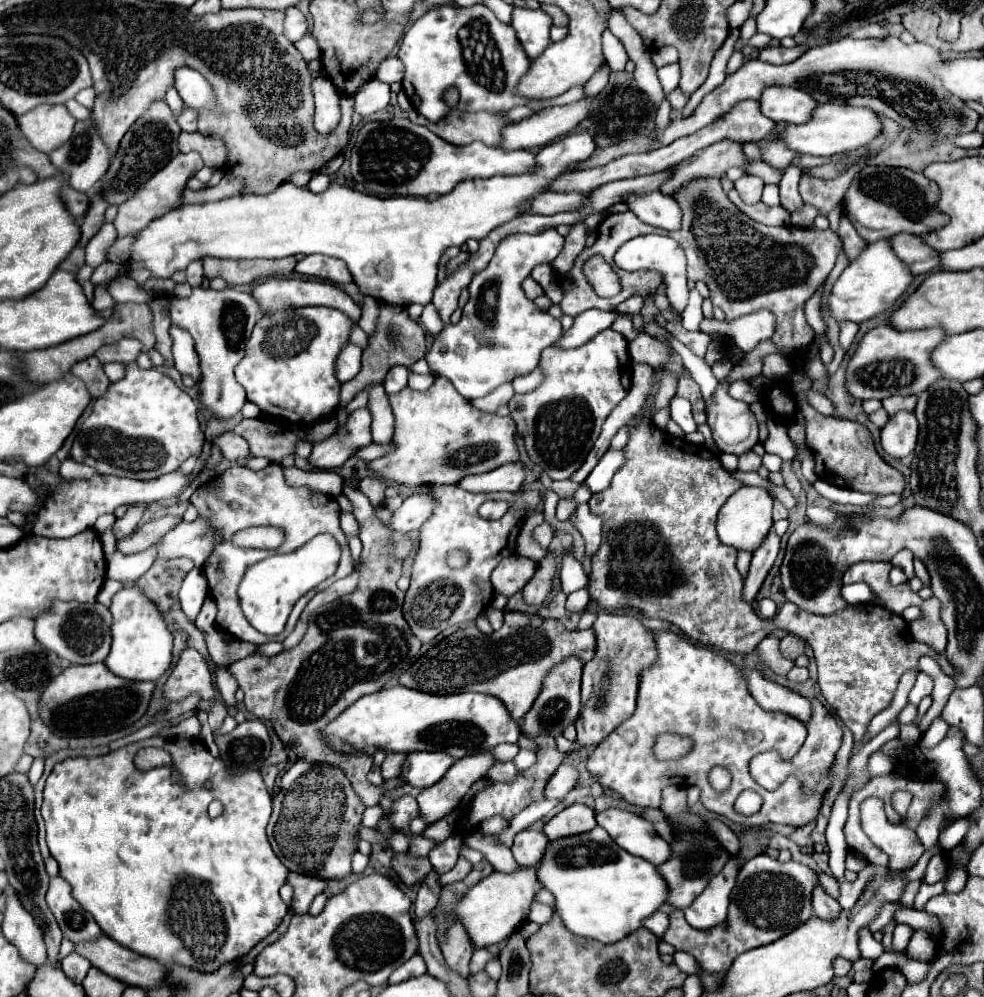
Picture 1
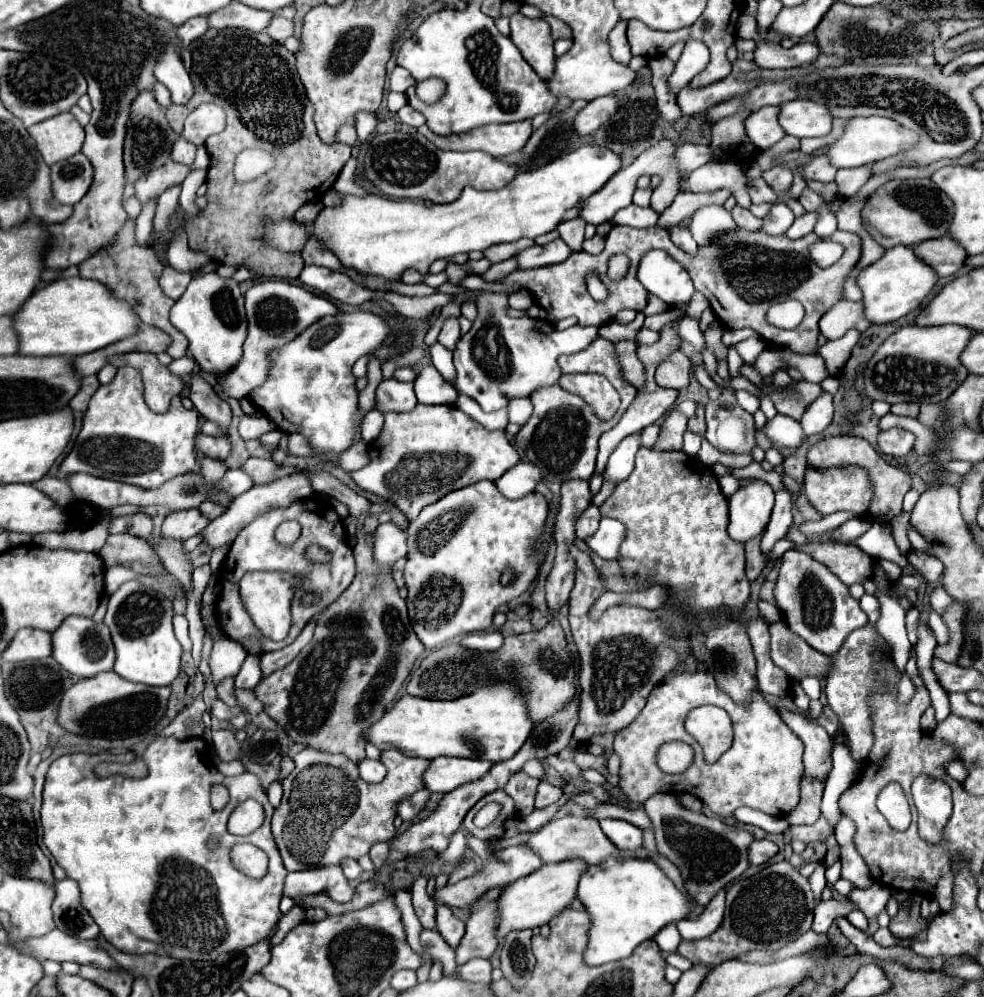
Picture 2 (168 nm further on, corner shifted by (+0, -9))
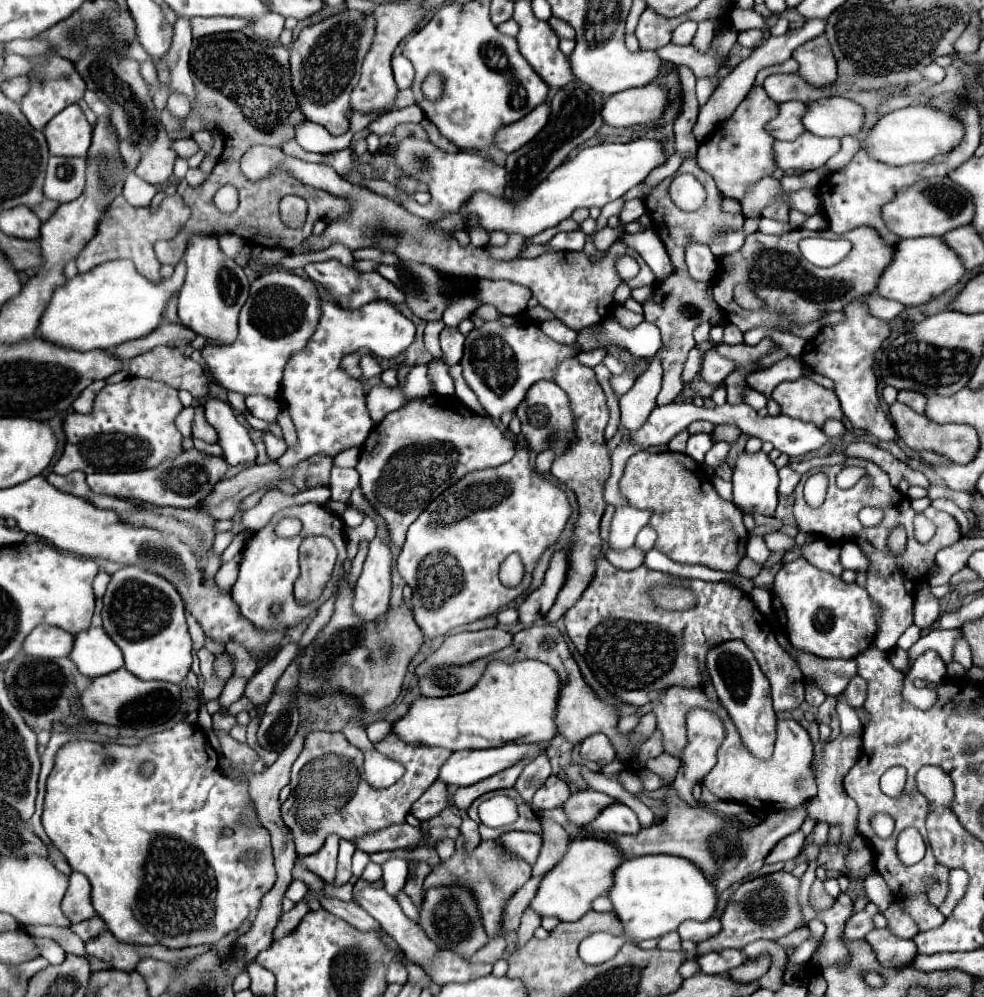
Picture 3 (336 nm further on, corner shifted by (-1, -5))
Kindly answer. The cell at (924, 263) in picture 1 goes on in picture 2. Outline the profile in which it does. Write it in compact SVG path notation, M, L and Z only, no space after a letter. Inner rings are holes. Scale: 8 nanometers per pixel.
M939 237L939 239L929 239L913 247L915 255L927 263L937 277L949 277L957 273L963 267L965 261L965 251L957 247L957 243L949 237Z

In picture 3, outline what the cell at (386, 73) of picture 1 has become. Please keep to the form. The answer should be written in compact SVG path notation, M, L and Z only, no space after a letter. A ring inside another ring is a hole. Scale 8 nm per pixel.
M394 55L392 57L392 71L394 71L394 79L396 79L398 89L412 87L414 67L412 67L412 63L404 55Z

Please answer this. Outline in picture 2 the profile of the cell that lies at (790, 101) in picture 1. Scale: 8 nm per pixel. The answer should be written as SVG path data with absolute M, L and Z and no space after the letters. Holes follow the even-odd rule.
M809 99L787 101L779 111L779 125L793 137L825 137L831 131L829 109Z

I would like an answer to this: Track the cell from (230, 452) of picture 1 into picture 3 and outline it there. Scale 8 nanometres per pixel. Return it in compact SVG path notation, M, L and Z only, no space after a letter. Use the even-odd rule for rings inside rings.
M196 405L194 407L194 421L192 421L192 435L206 441L206 443L216 443L216 431L210 427L210 423L204 419L204 407Z

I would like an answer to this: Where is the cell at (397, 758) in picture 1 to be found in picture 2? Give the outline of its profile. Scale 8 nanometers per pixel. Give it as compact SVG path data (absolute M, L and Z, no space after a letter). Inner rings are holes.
M303 749L295 755L295 769L281 781L283 799L273 815L273 837L287 871L341 865L347 857L361 857L377 841L391 841L397 801L423 787L421 775L427 759L405 757L397 749L381 753L387 775L381 783L369 785L359 777L357 765L343 755Z

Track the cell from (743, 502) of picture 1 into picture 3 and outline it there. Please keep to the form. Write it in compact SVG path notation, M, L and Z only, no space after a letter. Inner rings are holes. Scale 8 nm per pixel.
M764 451L738 453L732 483L734 483L734 503L742 509L742 513L756 511L768 517L774 515L774 509L778 505L778 469Z

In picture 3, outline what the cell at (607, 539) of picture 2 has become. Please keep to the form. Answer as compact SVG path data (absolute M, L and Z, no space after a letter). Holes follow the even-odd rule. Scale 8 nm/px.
M618 507L616 515L612 519L612 531L610 531L610 543L614 549L628 549L638 531L648 525L652 511L650 509L636 509L636 507Z

